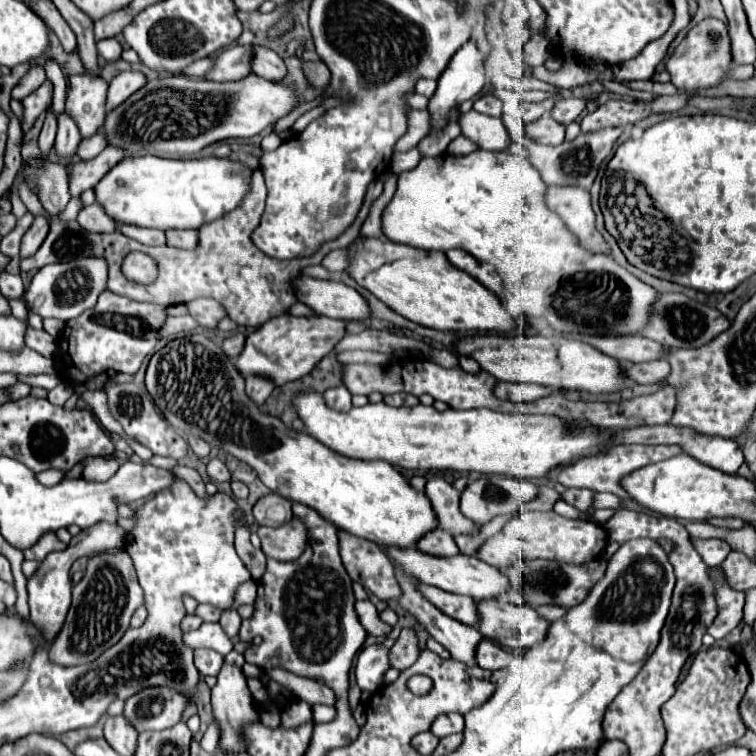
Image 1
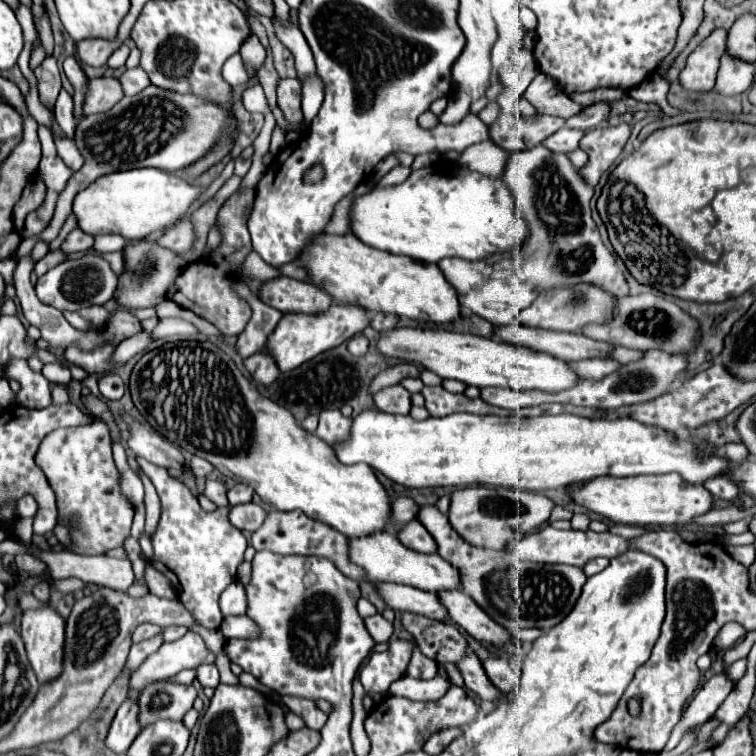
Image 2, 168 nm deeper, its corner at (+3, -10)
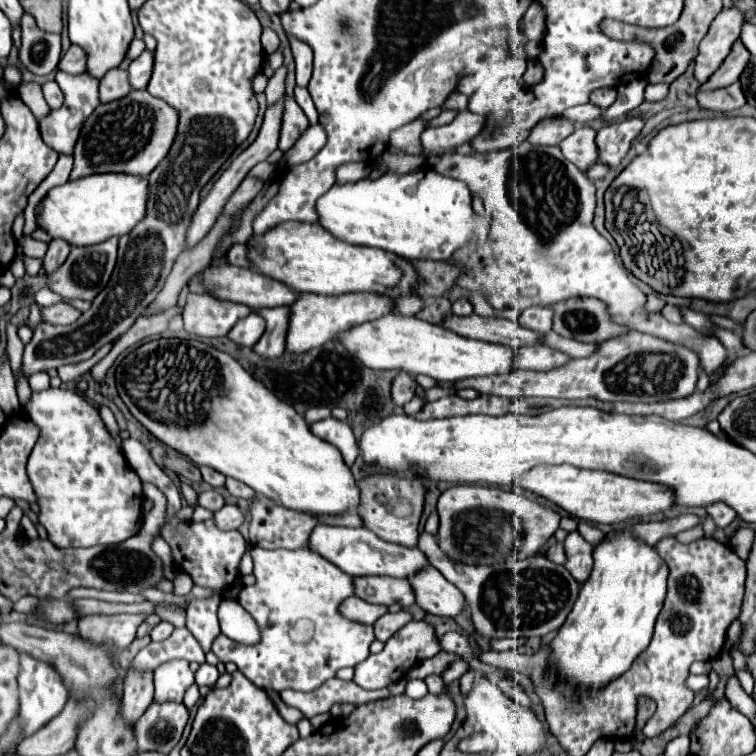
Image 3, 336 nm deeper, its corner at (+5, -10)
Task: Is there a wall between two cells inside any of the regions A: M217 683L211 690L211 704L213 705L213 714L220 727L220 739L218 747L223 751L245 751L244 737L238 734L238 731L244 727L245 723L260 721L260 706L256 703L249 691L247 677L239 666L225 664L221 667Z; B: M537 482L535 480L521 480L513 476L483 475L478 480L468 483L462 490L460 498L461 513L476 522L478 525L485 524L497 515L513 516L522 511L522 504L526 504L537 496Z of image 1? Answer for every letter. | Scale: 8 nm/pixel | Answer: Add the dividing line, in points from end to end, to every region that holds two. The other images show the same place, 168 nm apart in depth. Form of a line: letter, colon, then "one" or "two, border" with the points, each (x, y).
A: one
B: one

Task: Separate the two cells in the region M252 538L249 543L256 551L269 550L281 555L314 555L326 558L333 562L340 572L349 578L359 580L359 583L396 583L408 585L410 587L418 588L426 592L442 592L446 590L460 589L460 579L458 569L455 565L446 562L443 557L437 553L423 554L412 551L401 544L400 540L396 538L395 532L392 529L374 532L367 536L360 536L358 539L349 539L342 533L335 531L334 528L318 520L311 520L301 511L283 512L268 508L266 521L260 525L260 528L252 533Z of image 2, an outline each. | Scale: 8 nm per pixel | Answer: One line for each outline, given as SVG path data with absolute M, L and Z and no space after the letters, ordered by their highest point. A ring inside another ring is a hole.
M268 508L266 521L251 536L249 543L256 551L269 550L281 555L314 555L326 558L333 562L345 576L359 580L359 583L368 582L364 571L350 562L349 538L335 531L331 526L319 523L318 520L311 520L304 512L283 512Z
M392 529L374 532L358 539L349 539L350 562L360 567L370 583L396 583L426 592L460 589L458 569L437 553L423 554L401 544Z

